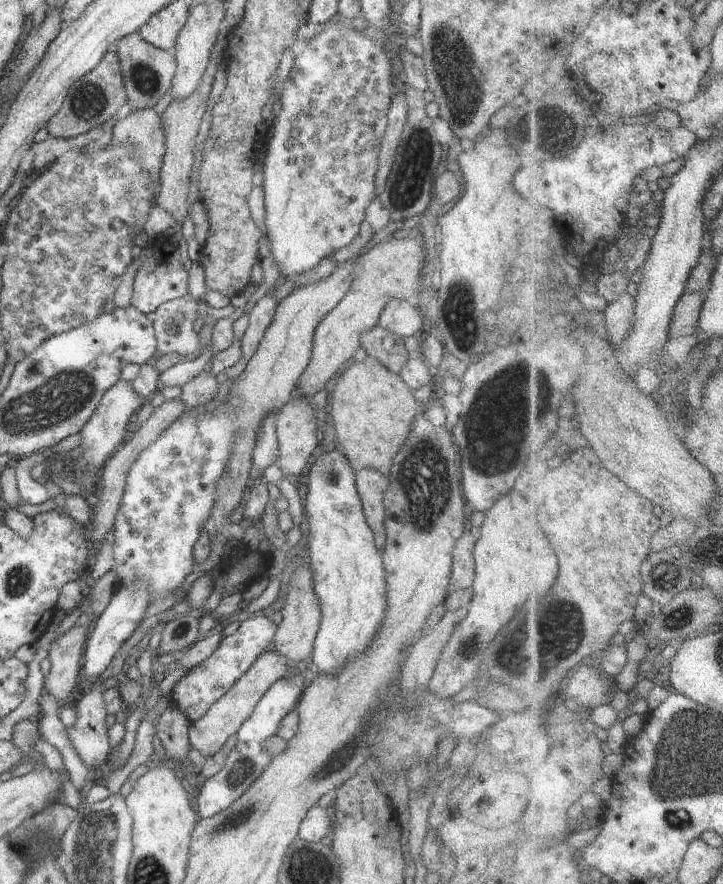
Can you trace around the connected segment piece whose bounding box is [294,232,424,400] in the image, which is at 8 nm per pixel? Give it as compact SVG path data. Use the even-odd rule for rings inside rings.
M402 234L396 240L384 240L358 257L354 280L346 296L320 321L314 332L314 345L310 364L296 382L294 393L311 400L314 394L328 387L336 372L356 354L361 347L362 332L379 324L384 306L392 298L409 302L418 300L420 278L424 266L424 244L416 242L415 234Z

